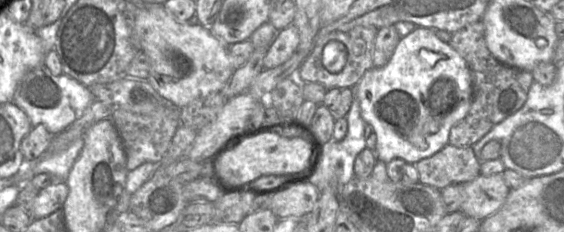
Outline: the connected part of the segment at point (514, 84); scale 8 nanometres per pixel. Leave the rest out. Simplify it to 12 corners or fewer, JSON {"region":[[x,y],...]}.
{"region":[[482,20],[448,44],[472,79],[449,144],[471,147],[524,105],[534,78],[494,58]]}

